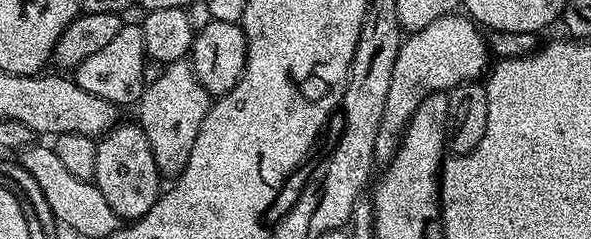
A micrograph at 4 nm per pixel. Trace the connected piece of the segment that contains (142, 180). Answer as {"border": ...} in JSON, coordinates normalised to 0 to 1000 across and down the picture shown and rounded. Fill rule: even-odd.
{"border":[[[200,515],[164,586],[156,766],[164,774],[168,812],[181,828],[181,862],[188,862],[206,925],[232,921],[249,895],[255,862],[262,862],[276,799],[276,741],[266,715],[262,644],[255,644],[255,594],[249,594],[249,561],[242,561],[237,519]]]}

